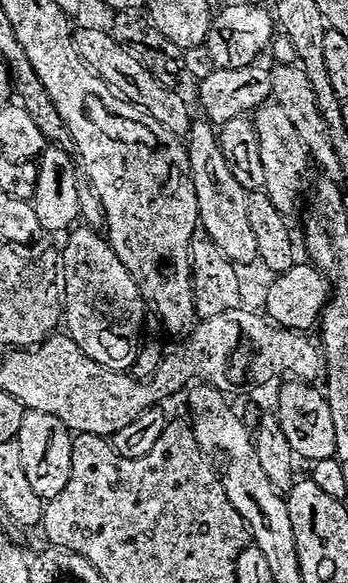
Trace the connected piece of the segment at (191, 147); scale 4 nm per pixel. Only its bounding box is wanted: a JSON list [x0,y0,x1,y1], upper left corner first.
[185,119,258,267]

